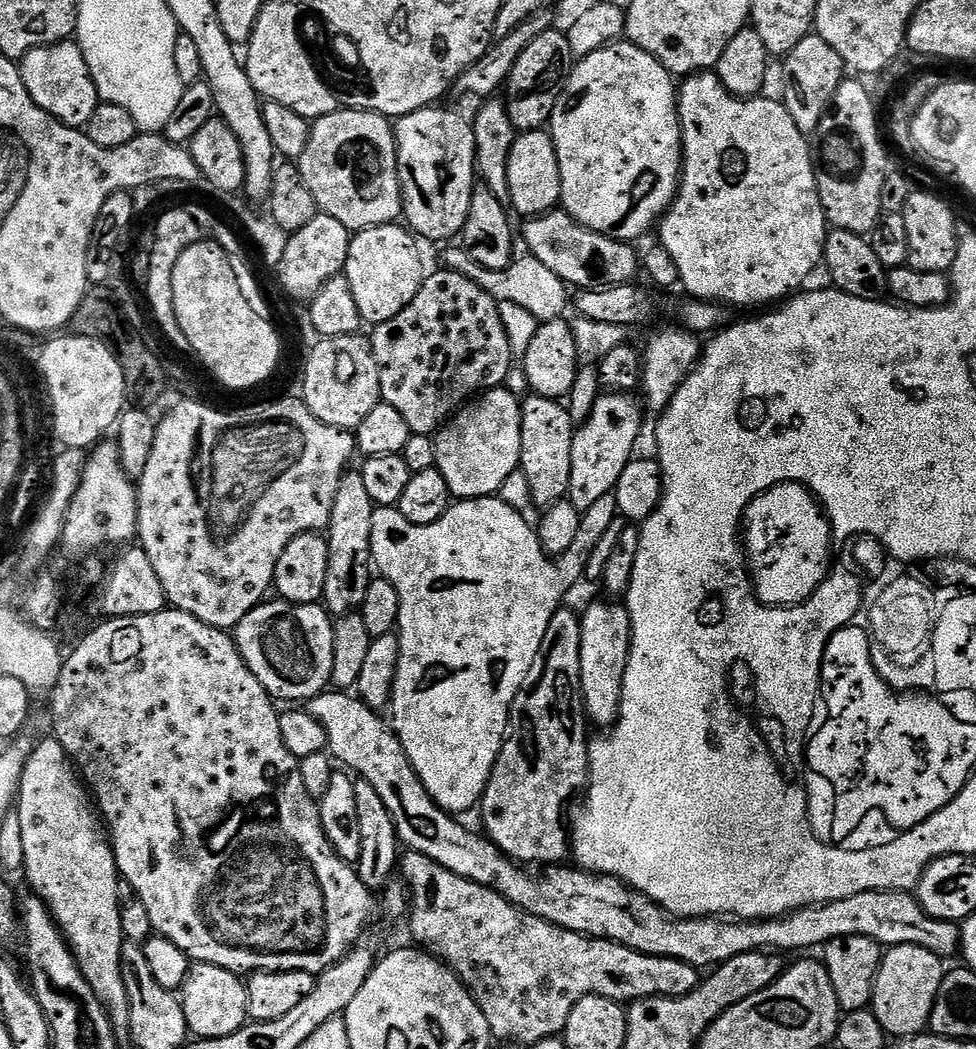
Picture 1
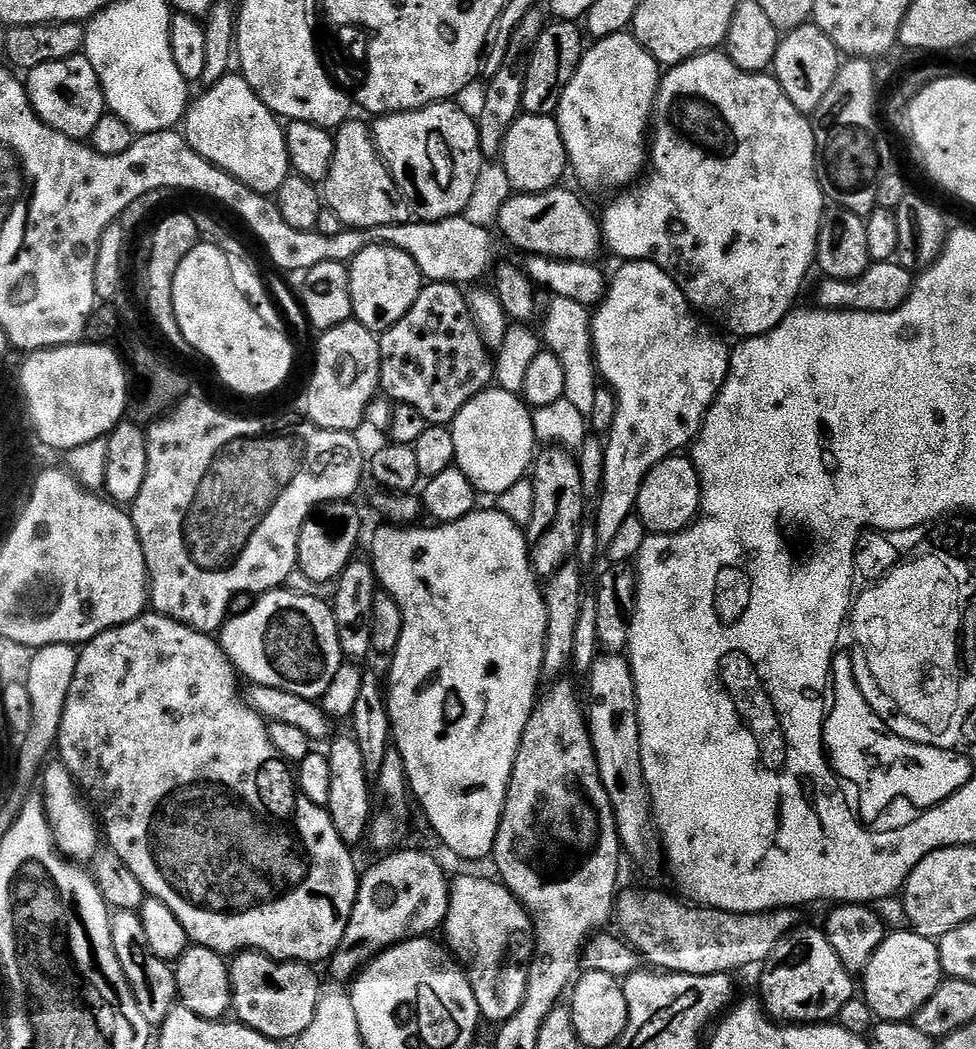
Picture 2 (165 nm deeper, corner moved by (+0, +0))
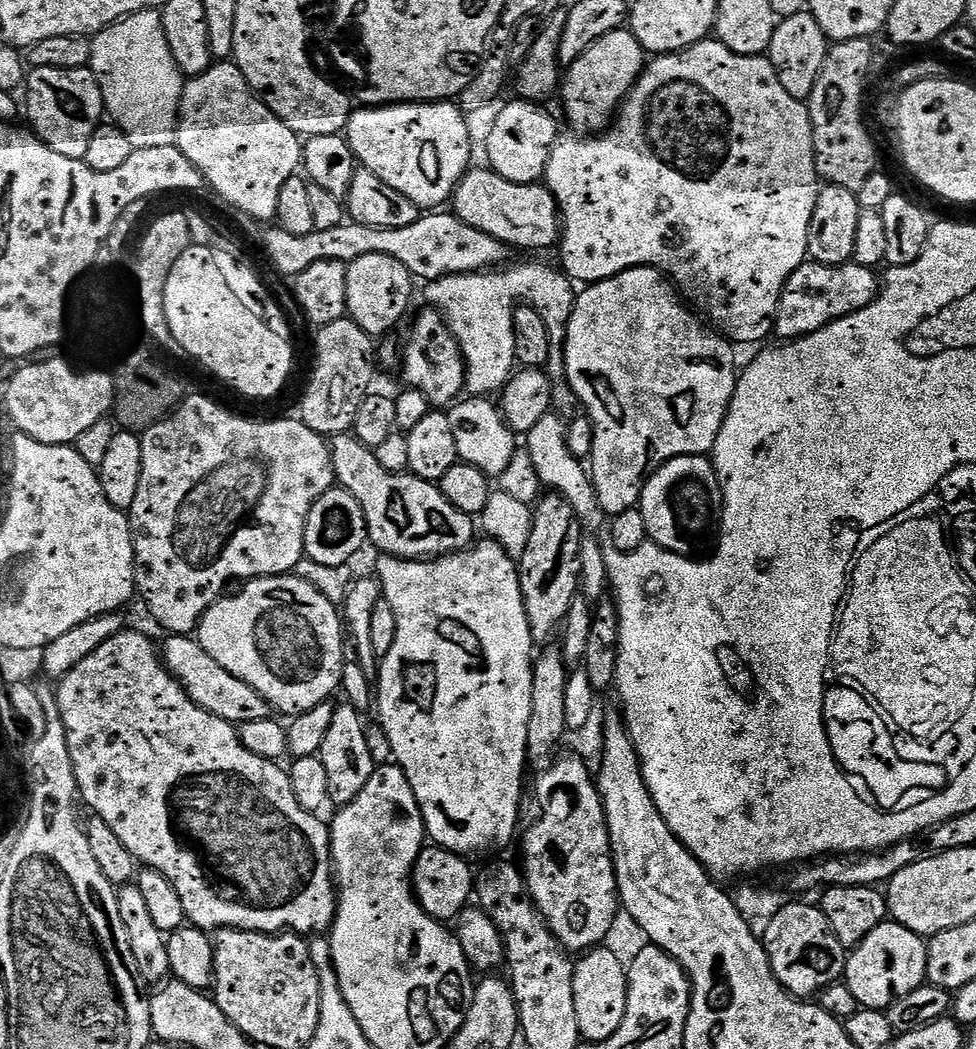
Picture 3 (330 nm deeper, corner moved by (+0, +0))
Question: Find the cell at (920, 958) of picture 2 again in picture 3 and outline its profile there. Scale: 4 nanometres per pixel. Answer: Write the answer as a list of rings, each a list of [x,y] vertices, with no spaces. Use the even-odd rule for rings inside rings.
[[[895,922],[879,924],[857,948],[851,949],[844,966],[844,980],[861,1008],[886,1010],[898,998],[918,990],[928,979],[928,945],[925,937]]]

